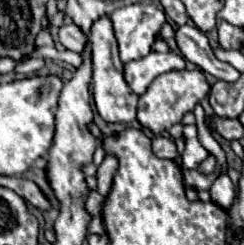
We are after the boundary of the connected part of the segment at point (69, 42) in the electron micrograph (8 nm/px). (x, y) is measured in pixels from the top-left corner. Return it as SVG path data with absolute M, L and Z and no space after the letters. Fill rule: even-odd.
M74 23L62 25L60 31L58 31L58 37L60 37L60 43L62 43L66 49L70 49L70 51L80 53L80 51L84 49L86 37L84 37L84 33L82 33Z

